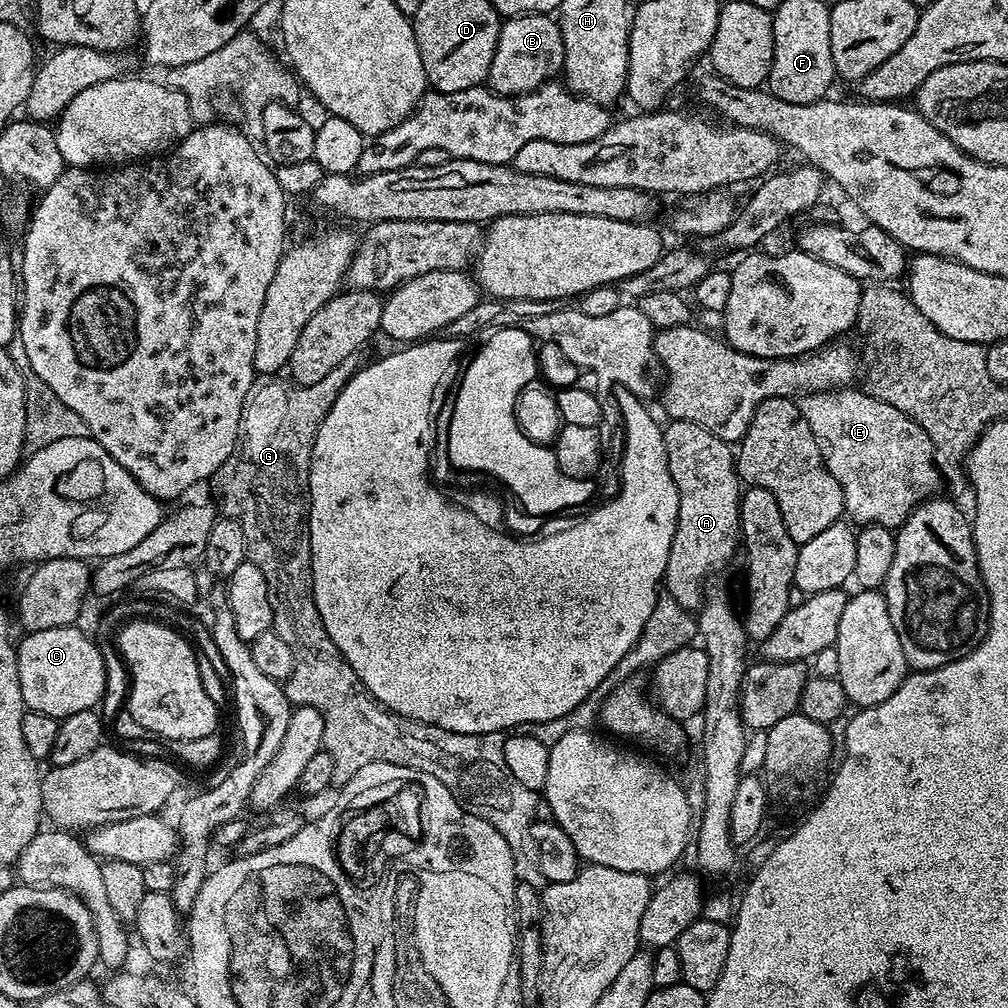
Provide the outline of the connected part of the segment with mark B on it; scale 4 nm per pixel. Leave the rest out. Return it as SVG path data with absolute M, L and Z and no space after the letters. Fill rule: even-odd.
M525 14L505 19L500 26L498 46L490 62L487 87L499 96L524 96L549 83L564 67L564 43L560 25L548 14Z

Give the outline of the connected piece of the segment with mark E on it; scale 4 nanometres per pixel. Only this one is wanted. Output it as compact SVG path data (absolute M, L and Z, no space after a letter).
M856 386L834 388L830 392L810 392L799 397L800 412L818 442L825 466L830 474L834 474L838 486L842 486L845 513L849 517L852 515L851 519L860 526L877 524L899 530L916 507L935 497L939 488L941 491L942 477L936 469L932 443L926 430L902 414L902 410L890 406L890 402L882 402L877 396L864 392L859 392Z

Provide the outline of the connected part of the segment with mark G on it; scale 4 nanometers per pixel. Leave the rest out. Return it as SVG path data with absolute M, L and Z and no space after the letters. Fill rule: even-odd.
M339 364L322 382L314 382L310 386L301 388L295 382L283 384L280 378L264 378L253 383L251 392L244 399L242 414L240 415L240 439L236 451L226 458L226 462L216 472L216 496L220 499L218 508L225 517L239 520L242 534L246 534L248 543L247 559L252 561L266 578L266 586L270 590L272 599L272 619L274 630L290 645L296 653L296 668L292 677L286 681L288 702L293 706L314 706L324 719L324 746L323 751L334 758L333 785L341 786L356 770L368 762L392 762L397 766L417 768L426 774L432 774L455 794L456 799L476 814L484 812L484 808L496 808L492 804L492 788L484 784L484 776L496 776L496 772L504 772L506 762L500 764L500 755L503 754L505 733L487 732L486 734L458 734L450 730L442 730L433 724L411 720L399 716L385 708L374 697L368 700L364 696L366 686L359 680L358 674L345 664L340 652L330 642L326 630L320 621L318 610L314 606L312 597L312 555L310 554L310 538L308 537L308 463L314 450L314 442L330 406L338 398L338 394L346 386L350 375L348 364ZM340 672L340 688L336 684L320 684L315 688L312 685L312 676L324 680L327 676L336 676Z

